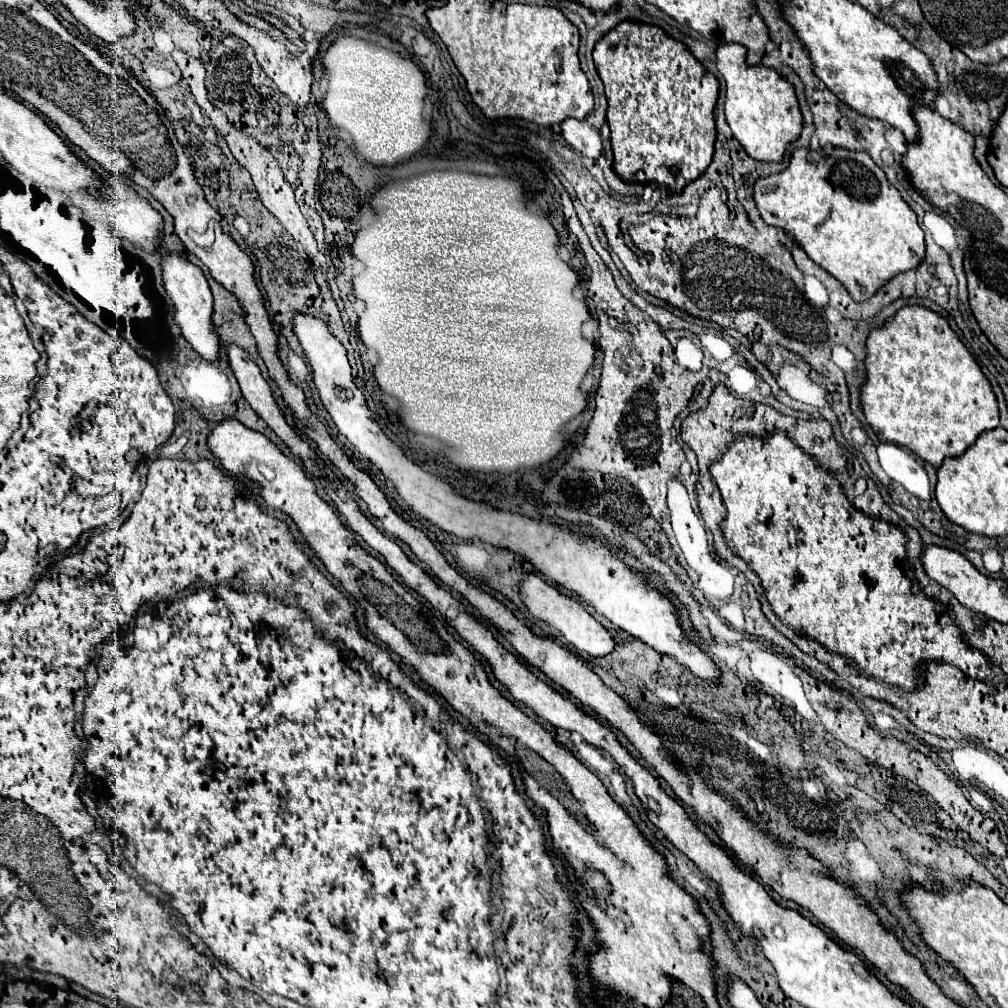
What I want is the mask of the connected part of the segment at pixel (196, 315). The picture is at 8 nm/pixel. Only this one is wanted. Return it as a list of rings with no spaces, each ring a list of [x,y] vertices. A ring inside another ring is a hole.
[[[168,251],[162,253],[162,265],[164,265],[164,287],[174,301],[176,307],[176,323],[182,329],[182,335],[186,341],[208,361],[220,359],[220,337],[216,333],[216,327],[212,323],[212,293],[208,287],[208,281],[200,267],[192,265],[180,255],[172,255]]]

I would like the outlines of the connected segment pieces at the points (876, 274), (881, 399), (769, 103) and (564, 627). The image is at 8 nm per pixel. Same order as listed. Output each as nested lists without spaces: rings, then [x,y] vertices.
[[[796,149],[786,171],[756,181],[754,201],[768,225],[780,227],[792,235],[808,257],[834,275],[856,301],[870,299],[894,275],[918,267],[926,253],[924,231],[918,227],[916,213],[864,151],[834,149],[832,155],[826,155],[810,149]]]
[[[902,307],[882,329],[874,329],[866,341],[868,381],[862,387],[862,407],[868,423],[880,441],[910,449],[916,457],[940,467],[946,457],[962,455],[980,433],[1000,425],[1000,411],[990,381],[964,343],[950,329],[948,321],[926,307]]]
[[[738,43],[718,45],[716,67],[726,79],[726,121],[734,137],[752,159],[780,163],[786,147],[802,133],[802,113],[794,85],[770,67],[746,65],[746,47]]]
[[[530,573],[530,575],[522,581],[520,593],[522,593],[522,601],[524,601],[524,605],[528,607],[528,611],[530,611],[536,619],[546,621],[548,625],[556,627],[556,629],[566,637],[566,641],[572,643],[578,651],[584,651],[584,653],[588,653],[588,655],[592,655],[592,657],[598,657],[598,655],[604,657],[604,655],[608,655],[608,653],[614,651],[614,645],[616,645],[616,643],[614,643],[612,635],[602,627],[602,623],[598,623],[598,621],[586,611],[584,605],[580,605],[580,603],[578,603],[576,599],[572,599],[572,597],[562,595],[556,587],[548,585],[546,581],[542,581],[536,573]]]

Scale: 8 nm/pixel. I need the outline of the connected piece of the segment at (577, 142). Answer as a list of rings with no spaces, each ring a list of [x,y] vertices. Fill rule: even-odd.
[[[566,119],[562,123],[562,135],[568,141],[568,145],[572,149],[580,151],[582,155],[586,155],[590,159],[598,159],[602,155],[600,133],[594,127],[590,127],[586,121]]]

